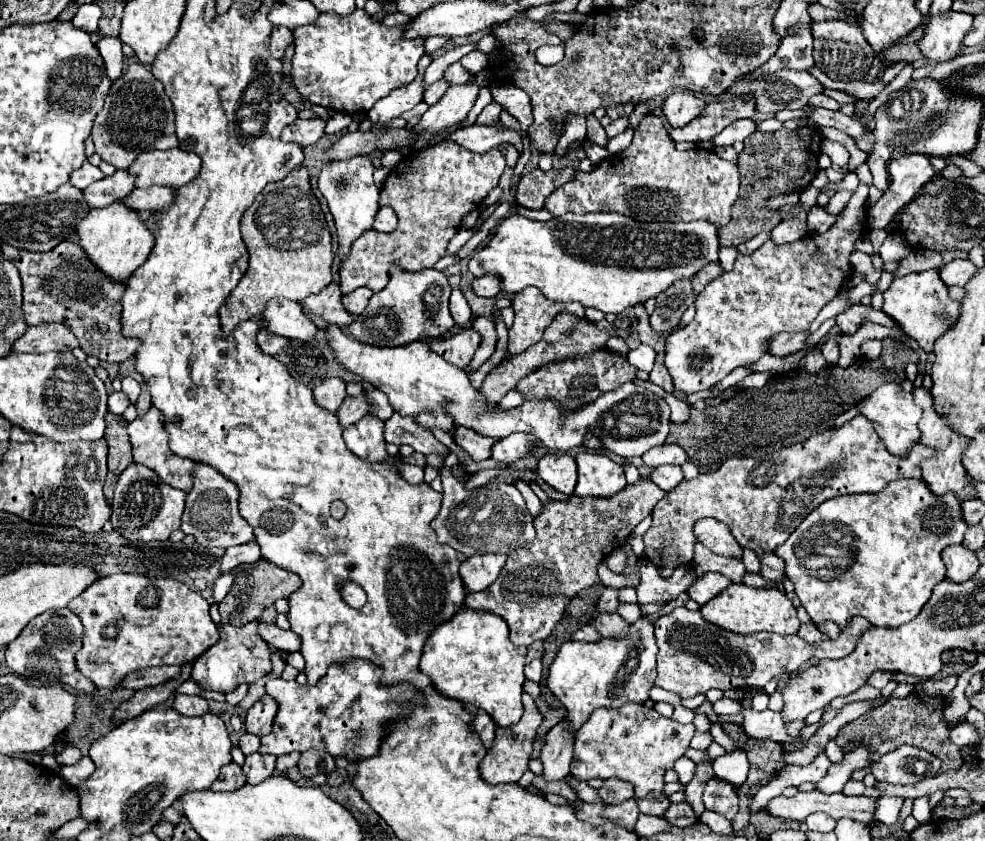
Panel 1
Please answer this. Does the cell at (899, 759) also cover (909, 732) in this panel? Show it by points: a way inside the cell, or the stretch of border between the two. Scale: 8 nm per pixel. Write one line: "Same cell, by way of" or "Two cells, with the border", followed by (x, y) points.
Two cells, with the border (872, 762), (881, 758), (884, 754), (894, 751), (901, 745), (910, 745), (936, 755), (942, 763), (940, 772)

